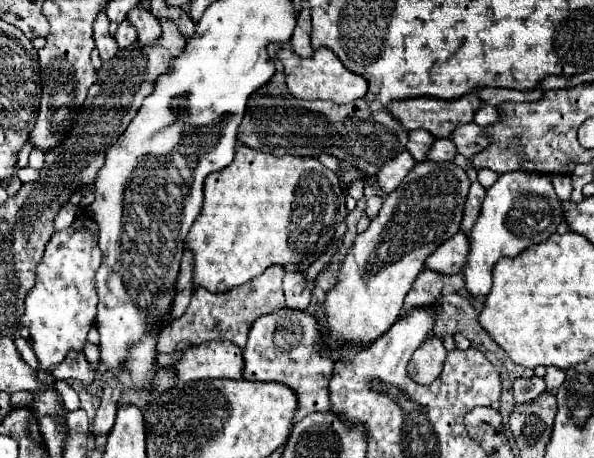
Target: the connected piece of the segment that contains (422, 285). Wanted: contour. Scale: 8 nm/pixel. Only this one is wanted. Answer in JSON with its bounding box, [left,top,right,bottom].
[403,268,443,314]

